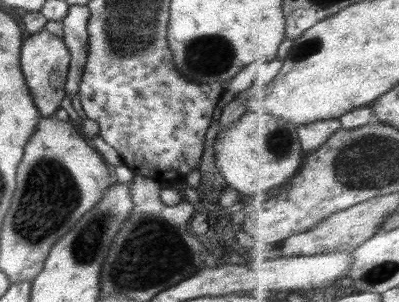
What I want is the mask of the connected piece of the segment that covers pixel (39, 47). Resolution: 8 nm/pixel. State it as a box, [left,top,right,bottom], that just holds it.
[20,28,71,117]

